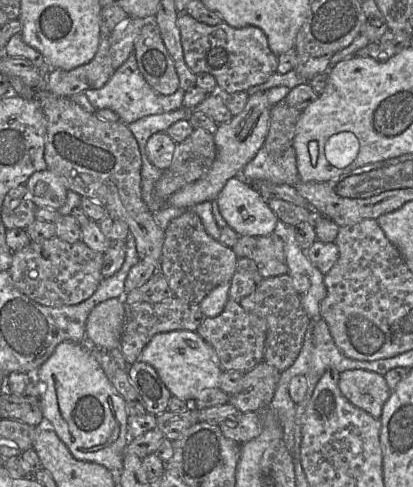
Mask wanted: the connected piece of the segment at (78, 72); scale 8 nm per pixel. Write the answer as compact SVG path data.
M101 26L101 39L93 59L68 71L52 69L46 90L57 96L71 97L89 89L103 87L116 71L110 57L110 35L111 32Z

